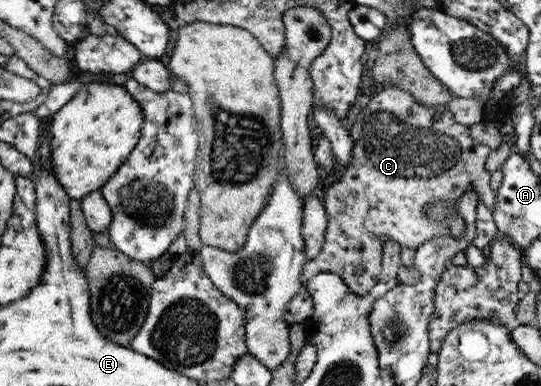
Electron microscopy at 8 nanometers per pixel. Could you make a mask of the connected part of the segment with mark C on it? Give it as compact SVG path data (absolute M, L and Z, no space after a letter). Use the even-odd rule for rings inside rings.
M390 86L384 87L382 91L376 93L375 96L360 110L360 114L356 116L356 120L349 130L349 137L353 141L352 147L352 158L348 165L348 170L344 174L344 178L340 178L338 184L332 184L329 186L323 202L328 213L328 228L326 229L325 241L323 244L323 252L320 252L315 257L318 260L314 260L316 264L320 266L328 266L328 268L318 268L318 270L328 270L329 274L333 276L341 277L343 281L348 285L348 288L358 296L366 296L376 283L378 282L378 274L381 272L381 258L383 243L379 242L384 240L384 238L394 239L399 242L402 247L416 248L424 242L429 241L432 237L437 237L438 235L452 235L453 237L459 237L465 229L465 222L452 215L441 222L432 222L426 219L425 210L428 204L434 202L435 200L447 200L450 203L455 203L466 191L474 189L479 194L479 200L491 210L496 202L495 190L490 188L490 178L491 174L486 170L485 162L487 161L487 156L490 154L490 147L475 140L469 131L468 125L462 125L458 123L452 112L448 111L447 108L435 106L424 106L424 104L418 104L414 98L412 98L412 93L408 92L406 89Z

